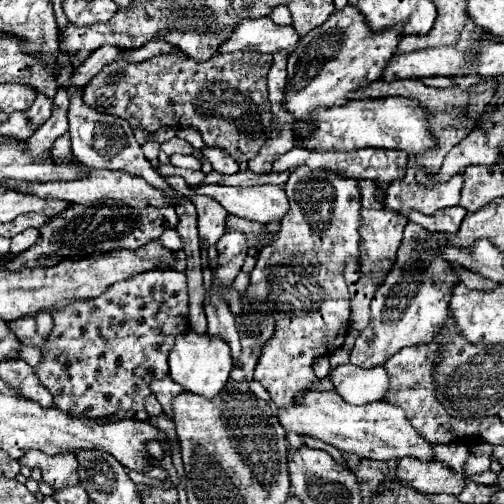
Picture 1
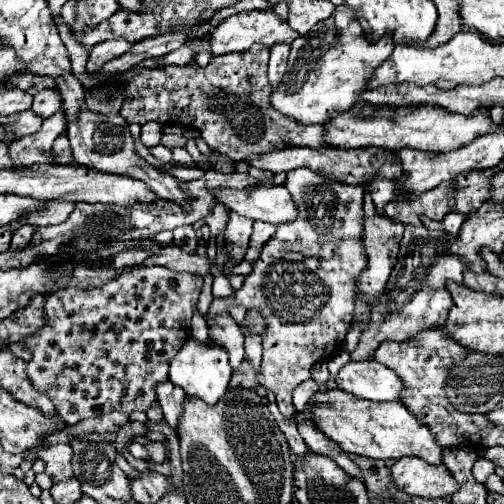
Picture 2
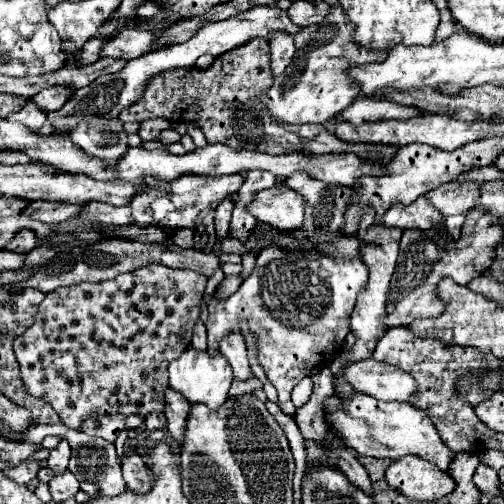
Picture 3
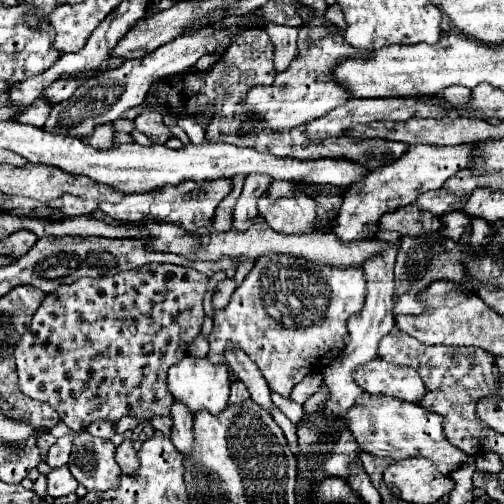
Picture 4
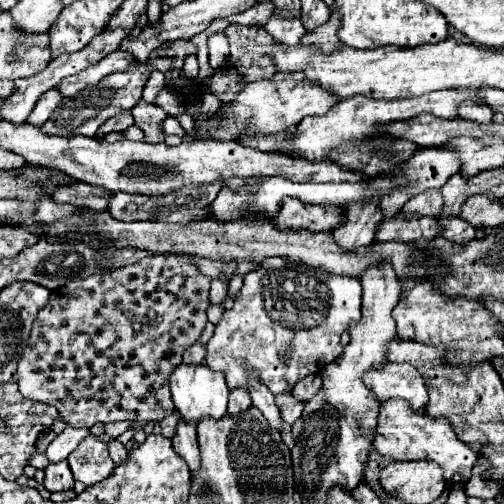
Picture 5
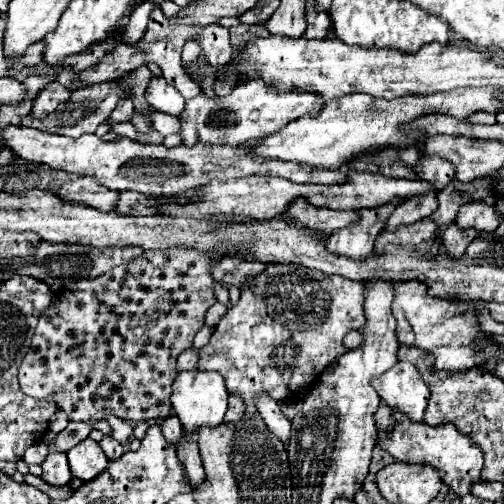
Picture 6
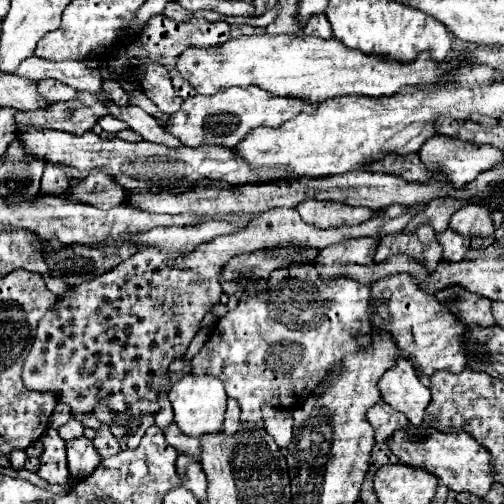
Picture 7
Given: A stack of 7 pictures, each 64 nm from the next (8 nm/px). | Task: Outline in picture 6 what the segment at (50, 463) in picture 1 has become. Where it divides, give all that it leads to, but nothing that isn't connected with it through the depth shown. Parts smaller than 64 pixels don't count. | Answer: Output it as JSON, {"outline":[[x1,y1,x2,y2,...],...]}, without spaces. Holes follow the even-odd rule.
{"outline":[[70,422,58,436,56,436,56,446,62,452,68,452,68,448,72,448,74,444,78,444,80,440,88,438,92,426,84,424,84,422]]}

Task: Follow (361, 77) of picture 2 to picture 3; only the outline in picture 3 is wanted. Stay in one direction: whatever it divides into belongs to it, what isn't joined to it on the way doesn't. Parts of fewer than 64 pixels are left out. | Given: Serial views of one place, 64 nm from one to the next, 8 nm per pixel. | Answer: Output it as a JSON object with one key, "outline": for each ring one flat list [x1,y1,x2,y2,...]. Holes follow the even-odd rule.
{"outline":[[336,4,320,24,300,28,296,34,296,56,292,64,284,70,284,74,274,78,274,84,266,94,260,94,260,102,278,124,324,122,328,116,340,112,340,108,352,104,352,100,360,94,360,88,356,88,344,72,356,64,376,60,384,60,384,52,370,52,370,48,352,44,352,26,348,24,340,4]]}

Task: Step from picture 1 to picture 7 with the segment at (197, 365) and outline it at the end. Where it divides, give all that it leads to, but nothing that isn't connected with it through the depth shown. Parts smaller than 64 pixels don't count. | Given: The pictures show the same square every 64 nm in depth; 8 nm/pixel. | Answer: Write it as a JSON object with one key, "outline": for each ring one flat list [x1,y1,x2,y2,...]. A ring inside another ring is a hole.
{"outline":[[186,376,178,384,172,386,168,400,174,408,174,424,186,434,194,438,202,438,206,434,218,434,222,430,224,412,226,412,226,392,220,380,212,376]]}

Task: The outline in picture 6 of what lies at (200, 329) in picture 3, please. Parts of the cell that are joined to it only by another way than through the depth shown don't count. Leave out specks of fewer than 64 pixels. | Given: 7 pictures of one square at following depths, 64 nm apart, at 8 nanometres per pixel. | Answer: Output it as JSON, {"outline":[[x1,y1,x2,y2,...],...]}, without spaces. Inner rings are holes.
{"outline":[[188,348,186,352,182,352,176,360,176,372,182,372,182,370,194,370,196,368,196,356,198,352]]}

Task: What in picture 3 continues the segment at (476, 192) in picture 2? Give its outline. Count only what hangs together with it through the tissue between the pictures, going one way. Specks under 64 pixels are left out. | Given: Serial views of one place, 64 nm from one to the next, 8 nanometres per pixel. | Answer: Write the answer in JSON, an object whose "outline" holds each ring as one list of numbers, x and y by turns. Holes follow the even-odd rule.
{"outline":[[454,180,454,182,448,182,448,184,436,188,436,190,430,190,426,194,426,198,442,216,450,216,450,214,466,214,470,208,474,208,476,192,480,192,480,186,458,184]]}

